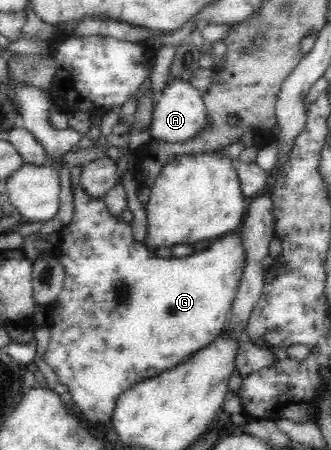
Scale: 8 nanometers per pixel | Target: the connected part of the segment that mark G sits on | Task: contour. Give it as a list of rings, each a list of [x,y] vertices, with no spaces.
[[[80,183],[73,187],[74,212],[70,224],[60,229],[60,242],[55,247],[58,257],[64,264],[64,285],[60,289],[60,295],[47,306],[50,330],[50,339],[45,355],[42,357],[50,367],[52,367],[58,383],[66,385],[68,392],[72,395],[72,401],[78,406],[78,409],[93,422],[108,421],[115,409],[116,400],[123,394],[126,389],[135,386],[136,383],[144,381],[151,377],[156,377],[160,373],[172,367],[180,365],[189,359],[196,351],[208,347],[224,329],[226,319],[228,319],[228,311],[232,309],[240,278],[242,277],[242,268],[245,262],[245,251],[242,247],[241,235],[237,231],[232,231],[216,241],[210,241],[211,245],[204,251],[194,252],[182,258],[175,256],[169,258],[160,258],[150,251],[144,242],[134,240],[132,236],[132,228],[130,223],[126,223],[120,215],[112,215],[108,212],[103,198],[92,198],[90,194],[86,194],[86,190],[82,188]]]

